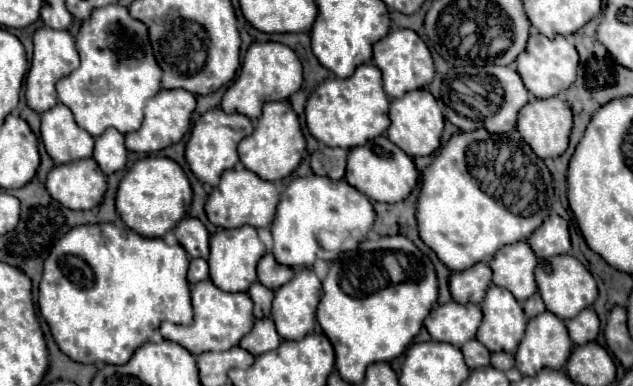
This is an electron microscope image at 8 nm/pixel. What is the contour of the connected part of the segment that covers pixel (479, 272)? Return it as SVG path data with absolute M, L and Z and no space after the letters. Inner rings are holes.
M484 262L474 264L472 268L462 272L454 272L450 278L452 298L460 304L468 304L468 302L478 304L484 298L486 288L490 286L490 278L492 278L492 270Z

